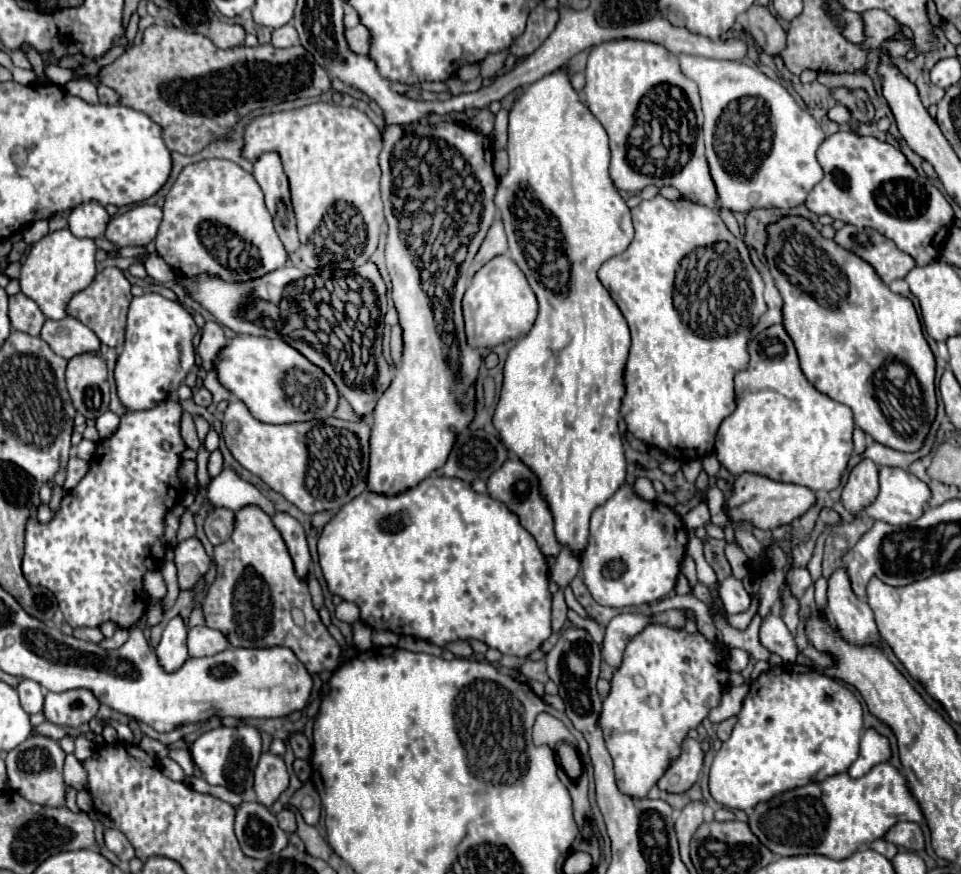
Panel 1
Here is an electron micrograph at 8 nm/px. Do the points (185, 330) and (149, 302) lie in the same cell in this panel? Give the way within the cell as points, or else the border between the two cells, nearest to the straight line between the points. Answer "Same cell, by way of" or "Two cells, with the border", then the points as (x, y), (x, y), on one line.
Same cell, by way of (171, 323)

